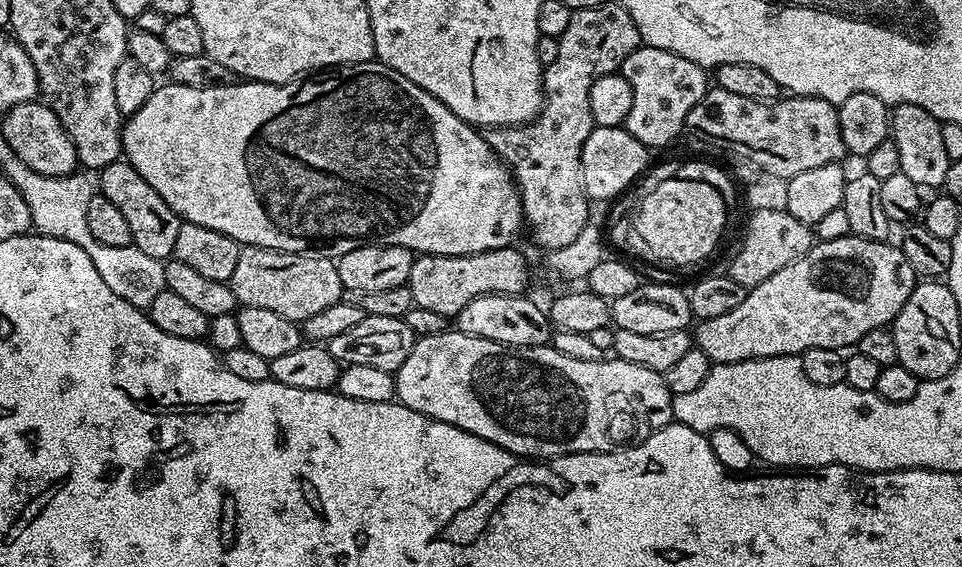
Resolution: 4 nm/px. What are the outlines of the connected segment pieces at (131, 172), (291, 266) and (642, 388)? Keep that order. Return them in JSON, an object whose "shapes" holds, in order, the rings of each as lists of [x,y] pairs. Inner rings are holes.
{"shapes":[[[[117,162],[101,169],[98,174],[98,192],[110,202],[114,202],[118,210],[122,210],[126,222],[130,225],[132,244],[142,250],[142,254],[150,254],[150,258],[167,261],[175,253],[181,218],[160,197],[158,190],[154,190],[154,186],[150,186],[150,182],[146,182],[146,178],[142,178],[142,174],[134,170],[132,164]]],[[[245,247],[230,281],[237,305],[258,310],[274,310],[282,318],[309,320],[326,306],[341,303],[345,293],[336,260],[319,254],[276,252],[272,248]]],[[[455,330],[439,332],[433,336],[422,336],[412,345],[406,362],[396,373],[395,399],[410,410],[428,416],[431,420],[441,420],[455,428],[466,430],[478,438],[488,440],[491,444],[498,445],[515,456],[521,458],[551,458],[565,456],[571,452],[615,452],[617,448],[630,448],[634,444],[641,444],[667,424],[673,423],[672,391],[668,389],[667,379],[654,370],[646,370],[646,366],[634,366],[634,362],[626,362],[615,358],[605,358],[598,362],[582,362],[582,358],[566,358],[566,354],[558,354],[550,346],[543,348],[518,348],[515,350],[502,350],[498,342],[490,342],[486,338],[467,336]]]]}

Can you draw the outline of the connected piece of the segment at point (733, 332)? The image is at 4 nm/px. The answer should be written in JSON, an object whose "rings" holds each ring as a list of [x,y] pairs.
{"rings":[[[848,235],[833,241],[813,243],[804,256],[782,266],[766,282],[747,289],[745,300],[729,313],[701,320],[694,328],[695,347],[701,348],[713,364],[761,360],[767,356],[800,356],[811,348],[851,349],[870,330],[887,328],[906,306],[918,283],[918,273],[899,246],[882,240]]]}

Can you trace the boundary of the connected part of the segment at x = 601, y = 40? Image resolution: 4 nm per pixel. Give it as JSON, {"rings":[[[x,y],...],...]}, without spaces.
{"rings":[[[601,2],[593,8],[577,8],[570,26],[558,37],[558,58],[544,70],[544,102],[530,124],[493,128],[493,152],[512,173],[524,210],[524,224],[544,250],[574,242],[590,222],[590,201],[582,178],[582,146],[593,130],[590,114],[590,86],[598,78],[613,75],[625,58],[641,47],[634,18],[618,2]]]}

